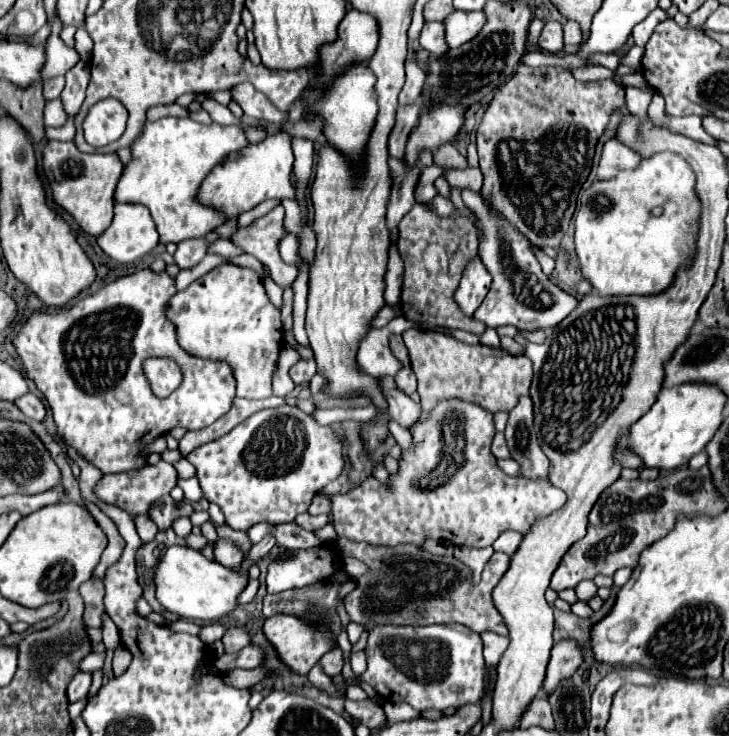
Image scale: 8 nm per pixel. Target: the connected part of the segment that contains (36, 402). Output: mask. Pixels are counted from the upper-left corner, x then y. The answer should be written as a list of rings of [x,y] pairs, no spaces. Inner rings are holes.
[[[25,394],[25,396],[21,396],[19,400],[15,400],[15,404],[21,408],[21,412],[25,414],[25,416],[29,416],[29,418],[35,418],[35,420],[43,420],[45,418],[45,414],[47,414],[47,410],[45,410],[45,404],[43,404],[43,400],[39,398],[39,396],[35,396],[35,394]]]

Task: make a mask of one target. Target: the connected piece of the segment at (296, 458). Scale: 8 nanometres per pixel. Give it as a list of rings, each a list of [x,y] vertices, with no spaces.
[[[283,404],[251,414],[245,422],[237,424],[227,436],[221,436],[195,448],[185,458],[197,468],[197,478],[205,492],[205,498],[221,508],[227,524],[233,530],[245,532],[257,522],[293,522],[297,514],[305,512],[313,496],[319,494],[325,484],[333,482],[341,474],[345,466],[341,450],[343,440],[331,426],[321,426],[311,414],[305,414],[299,406]]]

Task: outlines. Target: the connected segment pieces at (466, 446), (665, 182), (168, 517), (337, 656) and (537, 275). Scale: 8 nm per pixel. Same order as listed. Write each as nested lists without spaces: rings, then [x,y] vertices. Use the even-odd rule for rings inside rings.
[[[439,400],[439,404],[435,404],[435,408],[427,414],[421,414],[421,418],[409,428],[411,436],[413,436],[413,448],[409,450],[401,450],[401,458],[399,458],[399,472],[389,476],[389,482],[379,482],[375,476],[369,476],[365,482],[361,482],[359,486],[351,488],[349,492],[329,495],[332,500],[332,516],[333,526],[338,537],[345,537],[353,542],[367,542],[367,544],[383,544],[383,546],[395,546],[395,544],[415,544],[421,546],[425,540],[443,540],[443,542],[451,542],[455,546],[467,546],[467,548],[483,548],[483,546],[491,546],[501,532],[505,530],[517,530],[517,532],[527,532],[529,526],[533,524],[535,518],[539,516],[547,516],[553,510],[561,508],[565,504],[565,492],[551,486],[549,480],[523,480],[523,478],[513,478],[507,476],[499,466],[495,456],[491,456],[491,440],[495,436],[495,428],[493,428],[493,414],[487,412],[485,408],[479,408],[479,404],[471,404],[465,400]],[[449,440],[455,440],[455,448],[447,444]]]
[[[671,152],[655,154],[641,160],[639,168],[619,172],[611,180],[593,182],[581,196],[581,208],[575,216],[575,250],[579,256],[583,278],[591,282],[599,296],[625,296],[625,294],[655,294],[663,292],[683,262],[695,250],[695,232],[699,216],[699,200],[695,198],[695,174],[687,162]]]
[[[163,496],[163,500],[157,500],[155,506],[149,512],[149,518],[159,526],[159,530],[167,530],[173,526],[177,518],[191,516],[193,506],[187,500],[175,502],[171,496]]]
[[[335,648],[331,652],[327,652],[327,656],[323,656],[319,662],[317,662],[325,674],[329,676],[335,676],[341,672],[343,668],[343,654],[341,654],[341,648]]]
[[[463,188],[461,196],[465,206],[471,208],[477,216],[477,224],[483,232],[479,242],[479,256],[493,276],[491,290],[473,316],[491,328],[505,324],[529,332],[555,328],[563,318],[567,318],[567,314],[575,310],[579,300],[573,294],[561,290],[543,274],[537,258],[529,248],[529,240],[523,238],[509,222],[491,216],[477,192],[473,192],[471,188]]]

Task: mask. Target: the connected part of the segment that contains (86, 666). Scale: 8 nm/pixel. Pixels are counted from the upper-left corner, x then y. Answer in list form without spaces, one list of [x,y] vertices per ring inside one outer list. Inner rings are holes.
[[[105,652],[103,654],[87,654],[81,662],[79,662],[79,670],[83,672],[93,672],[97,668],[103,666],[103,658],[105,658]]]

